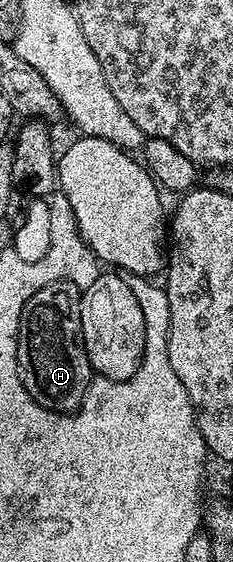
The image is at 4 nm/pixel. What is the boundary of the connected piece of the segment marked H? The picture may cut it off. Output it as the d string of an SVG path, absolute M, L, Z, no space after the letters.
M53 282L33 294L20 316L18 375L36 404L46 410L77 410L92 377L82 339L82 295L70 282Z

